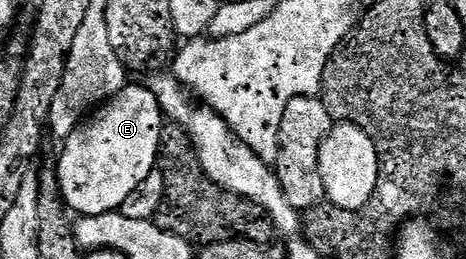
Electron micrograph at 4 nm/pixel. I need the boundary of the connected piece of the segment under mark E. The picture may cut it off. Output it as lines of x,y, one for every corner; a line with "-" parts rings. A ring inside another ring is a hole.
129,85
122,88
91,118
81,122
80,126
74,129
74,133
70,133
68,139
63,140
64,152
60,155
60,164
55,164
54,170
60,178
60,194
64,196
65,204
80,217
119,211
122,201
126,201
126,197
130,197
130,193
134,193
134,189
138,189
138,185
146,181
150,172
157,170
160,133
165,123
165,116
158,105
158,97
154,97
149,87

